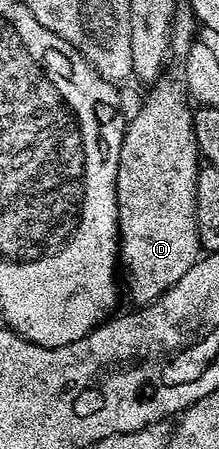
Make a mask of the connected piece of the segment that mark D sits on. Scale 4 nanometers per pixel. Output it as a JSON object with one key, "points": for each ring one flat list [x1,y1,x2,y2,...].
{"points":[[161,76,147,87,148,95,140,111,125,125,122,152,118,156,116,203,120,221,119,261,128,269,128,286,136,304,157,302,161,296,202,256,198,224,196,223,196,181,202,169,200,149,194,140,192,127,193,103,179,77]]}

